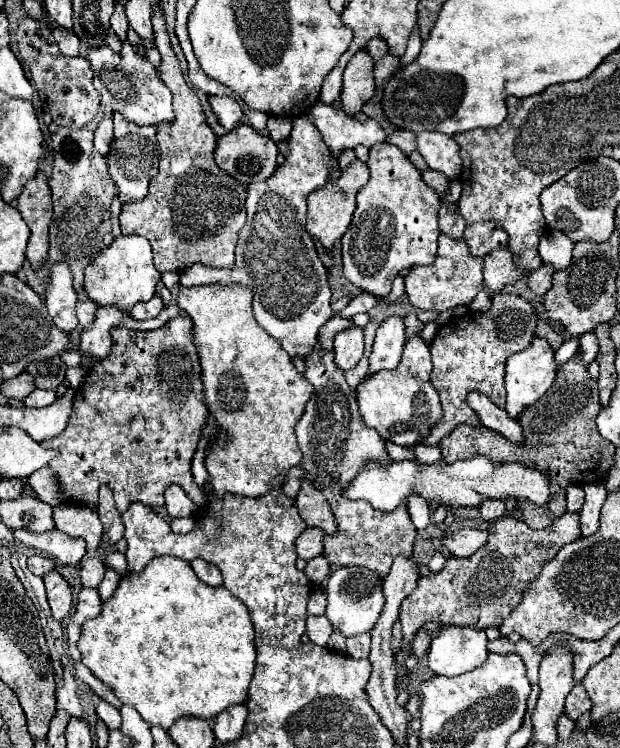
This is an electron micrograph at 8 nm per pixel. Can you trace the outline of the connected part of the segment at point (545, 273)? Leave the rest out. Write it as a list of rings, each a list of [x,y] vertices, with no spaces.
[[[542,264],[534,274],[528,276],[528,288],[538,294],[538,296],[544,296],[548,292],[548,288],[552,286],[552,272],[554,268],[550,264]]]

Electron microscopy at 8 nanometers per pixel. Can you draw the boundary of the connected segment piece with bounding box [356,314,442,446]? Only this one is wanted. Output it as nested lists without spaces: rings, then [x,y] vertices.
[[[408,314],[406,326],[408,326],[408,342],[404,346],[404,354],[398,368],[380,370],[372,376],[366,376],[360,382],[360,388],[356,388],[356,400],[364,426],[374,428],[384,440],[390,440],[398,446],[416,444],[416,440],[422,434],[426,434],[430,426],[436,424],[436,420],[440,420],[442,414],[438,392],[430,384],[430,372],[432,372],[430,352],[424,340],[416,336],[422,322],[416,318],[416,314]]]

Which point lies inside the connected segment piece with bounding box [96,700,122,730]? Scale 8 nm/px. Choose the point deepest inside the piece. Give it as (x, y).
(111, 716)

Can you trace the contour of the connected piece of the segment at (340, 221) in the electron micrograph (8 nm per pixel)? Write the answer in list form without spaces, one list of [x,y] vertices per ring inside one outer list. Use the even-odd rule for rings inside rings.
[[[356,158],[356,160],[352,160],[352,164],[348,168],[342,170],[342,174],[336,180],[324,184],[322,188],[318,188],[316,192],[312,192],[308,196],[308,222],[306,222],[306,232],[314,240],[318,240],[326,252],[332,250],[332,244],[338,238],[342,238],[342,234],[350,226],[352,214],[354,214],[354,208],[356,208],[356,194],[358,194],[358,190],[362,186],[366,186],[368,178],[370,178],[370,174],[368,174],[366,164]]]

